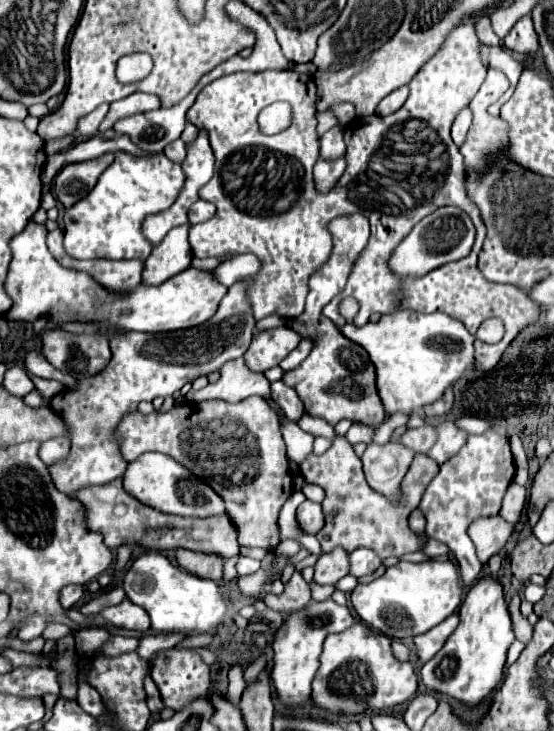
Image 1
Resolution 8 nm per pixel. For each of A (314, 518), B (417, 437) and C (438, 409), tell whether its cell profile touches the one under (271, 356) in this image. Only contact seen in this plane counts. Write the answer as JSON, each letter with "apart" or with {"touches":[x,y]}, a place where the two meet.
{"A":"apart","B":"apart","C":"apart"}

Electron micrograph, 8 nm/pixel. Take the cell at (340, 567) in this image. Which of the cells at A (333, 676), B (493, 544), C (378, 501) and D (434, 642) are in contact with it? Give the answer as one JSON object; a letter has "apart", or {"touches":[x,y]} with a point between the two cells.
{"A":"apart","B":"apart","C":{"touches":[335,547]},"D":"apart"}

